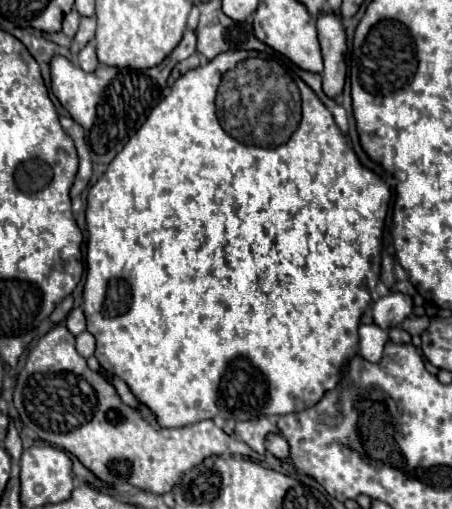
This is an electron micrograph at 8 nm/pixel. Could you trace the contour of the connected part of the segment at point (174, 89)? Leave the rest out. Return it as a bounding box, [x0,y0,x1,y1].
[83,50,391,428]

